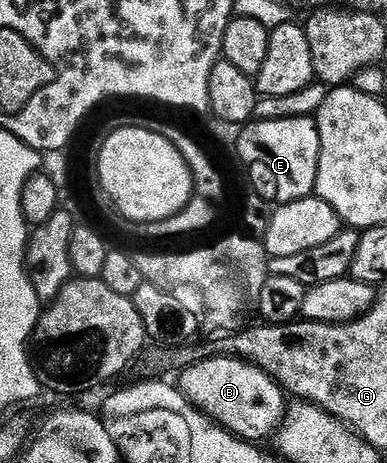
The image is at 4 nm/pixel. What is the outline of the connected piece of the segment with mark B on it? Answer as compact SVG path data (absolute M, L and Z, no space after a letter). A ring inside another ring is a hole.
M208 356L203 360L183 367L178 388L184 397L237 438L253 444L263 443L263 438L271 439L290 409L284 387L265 370L242 358Z

